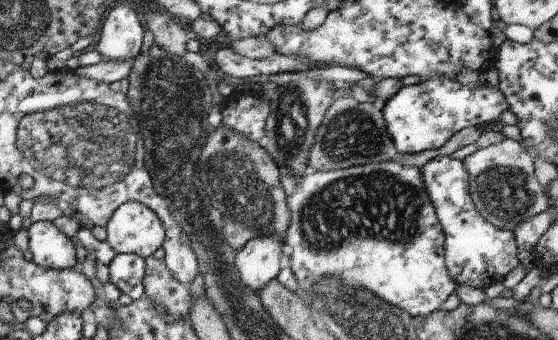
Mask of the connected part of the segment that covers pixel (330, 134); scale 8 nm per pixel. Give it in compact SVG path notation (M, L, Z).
M345 94L343 97L333 100L325 111L317 130L315 130L314 141L310 146L306 164L313 171L332 171L371 163L393 161L420 169L428 160L450 155L455 149L474 143L481 131L482 129L478 127L465 127L453 133L447 139L447 142L437 150L401 155L400 152L396 151L386 131L379 105L368 102L359 103L349 94Z

